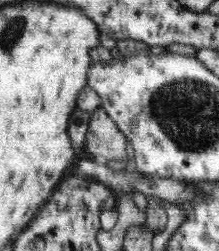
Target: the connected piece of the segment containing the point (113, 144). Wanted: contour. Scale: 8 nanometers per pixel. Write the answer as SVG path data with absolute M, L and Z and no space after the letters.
M102 106L90 112L85 143L88 152L100 161L126 161L126 146L128 146L126 135L120 131Z

